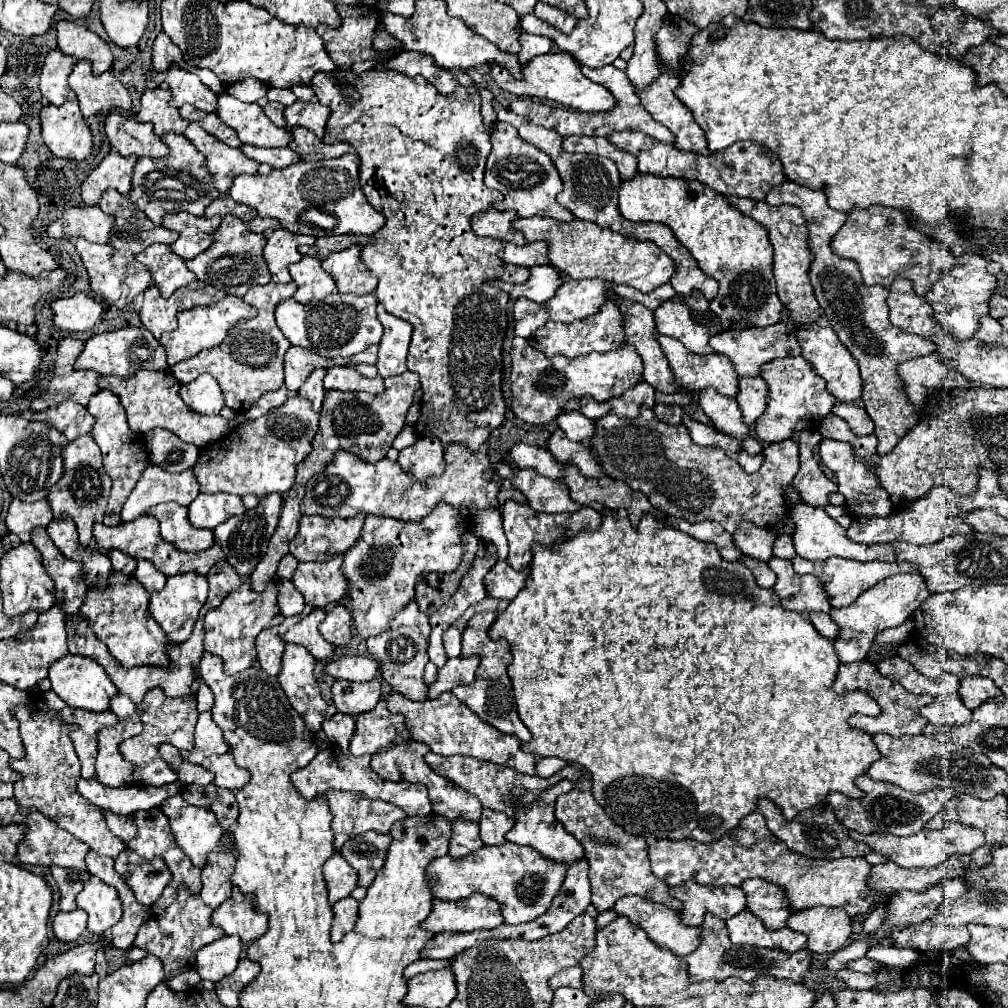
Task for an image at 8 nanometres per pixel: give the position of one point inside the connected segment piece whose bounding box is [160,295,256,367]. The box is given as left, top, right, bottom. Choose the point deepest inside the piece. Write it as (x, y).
(200, 328)

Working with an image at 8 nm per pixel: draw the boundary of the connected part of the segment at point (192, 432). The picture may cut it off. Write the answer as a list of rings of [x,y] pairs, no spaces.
[[[140,371],[132,375],[130,379],[118,379],[118,377],[100,377],[100,389],[110,389],[114,395],[120,397],[122,407],[128,415],[128,425],[136,433],[148,433],[150,429],[168,429],[176,433],[182,441],[192,443],[196,447],[206,447],[216,443],[216,439],[222,439],[224,435],[232,433],[236,427],[248,423],[248,417],[244,413],[238,413],[232,421],[220,417],[220,415],[196,415],[196,411],[190,411],[188,405],[180,399],[180,381],[174,379],[170,371]]]

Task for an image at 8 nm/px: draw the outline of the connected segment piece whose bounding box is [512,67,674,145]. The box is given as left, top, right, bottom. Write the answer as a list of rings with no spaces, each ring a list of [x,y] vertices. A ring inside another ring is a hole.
[[[582,67],[582,73],[596,83],[606,83],[605,79],[602,82],[602,77],[608,77],[607,89],[616,97],[616,101],[618,101],[618,105],[616,105],[614,111],[606,111],[606,113],[584,113],[584,111],[573,109],[570,111],[566,108],[553,107],[540,103],[528,97],[514,99],[512,101],[512,111],[528,117],[532,123],[538,123],[538,125],[542,125],[546,129],[558,131],[562,137],[568,137],[568,135],[598,135],[598,137],[608,137],[614,131],[642,131],[642,133],[654,137],[660,143],[668,143],[668,145],[674,143],[674,135],[662,123],[654,121],[648,115],[648,111],[642,107],[640,97],[634,93],[634,87],[630,85],[630,81],[628,81],[628,77],[626,77],[624,71],[620,71],[616,67],[600,67],[600,69]]]

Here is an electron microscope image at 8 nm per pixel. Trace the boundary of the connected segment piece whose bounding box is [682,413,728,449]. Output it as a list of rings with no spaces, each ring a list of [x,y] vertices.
[[[684,413],[682,423],[688,427],[690,437],[694,439],[696,445],[702,445],[702,447],[720,447],[720,449],[728,447],[728,435],[718,433],[712,425],[704,425],[704,423],[692,419],[688,413]]]

